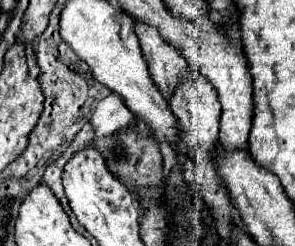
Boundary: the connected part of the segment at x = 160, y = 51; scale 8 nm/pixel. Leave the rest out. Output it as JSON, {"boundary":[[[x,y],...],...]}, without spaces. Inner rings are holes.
{"boundary":[[[137,21],[135,33],[147,57],[151,77],[155,77],[155,85],[159,85],[159,89],[163,89],[163,95],[169,99],[179,85],[179,79],[189,77],[189,71],[185,71],[187,59],[183,57],[183,51],[167,43],[157,27],[151,27],[143,21]]]}

